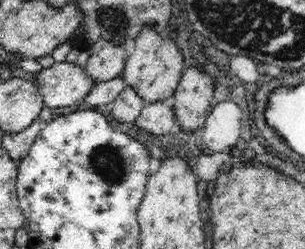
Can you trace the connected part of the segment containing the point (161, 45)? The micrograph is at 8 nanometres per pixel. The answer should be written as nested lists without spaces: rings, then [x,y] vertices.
[[[150,25],[135,38],[134,52],[124,60],[121,76],[127,87],[132,87],[144,104],[164,101],[172,96],[184,72],[184,57],[178,44],[169,37],[161,36]]]

